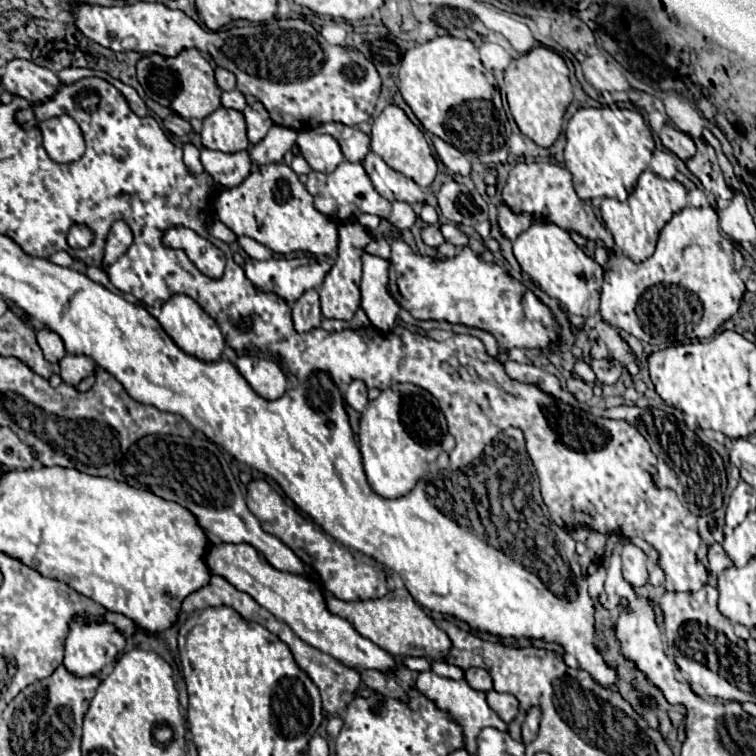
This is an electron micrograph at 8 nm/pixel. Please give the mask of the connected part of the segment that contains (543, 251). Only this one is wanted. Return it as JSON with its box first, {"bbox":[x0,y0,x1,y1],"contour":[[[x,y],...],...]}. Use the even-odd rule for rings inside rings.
{"bbox":[514,223,602,319],"contour":[[[534,223],[514,241],[514,257],[522,271],[528,273],[546,295],[558,299],[568,313],[580,315],[584,319],[596,315],[600,305],[602,267],[572,241],[568,231],[552,223]]]}

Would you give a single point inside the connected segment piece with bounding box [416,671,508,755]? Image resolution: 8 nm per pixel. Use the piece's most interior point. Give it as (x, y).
(466, 706)

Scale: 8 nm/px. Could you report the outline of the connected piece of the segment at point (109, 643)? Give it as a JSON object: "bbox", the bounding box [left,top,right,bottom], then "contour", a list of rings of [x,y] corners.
{"bbox":[64,619,126,677],"contour":[[[76,619],[70,625],[70,633],[66,637],[66,655],[64,655],[64,667],[74,673],[76,677],[88,677],[88,675],[98,675],[106,665],[114,663],[118,655],[124,651],[126,639],[122,633],[104,621],[98,623],[86,623],[84,619]]]}

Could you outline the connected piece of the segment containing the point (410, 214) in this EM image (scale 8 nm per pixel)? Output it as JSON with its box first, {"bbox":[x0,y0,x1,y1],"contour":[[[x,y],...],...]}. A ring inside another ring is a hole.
{"bbox":[388,201,416,231],"contour":[[[394,201],[392,203],[392,215],[390,215],[388,221],[402,231],[402,229],[410,229],[414,225],[416,215],[414,215],[414,211],[412,211],[412,207],[408,203]]]}

